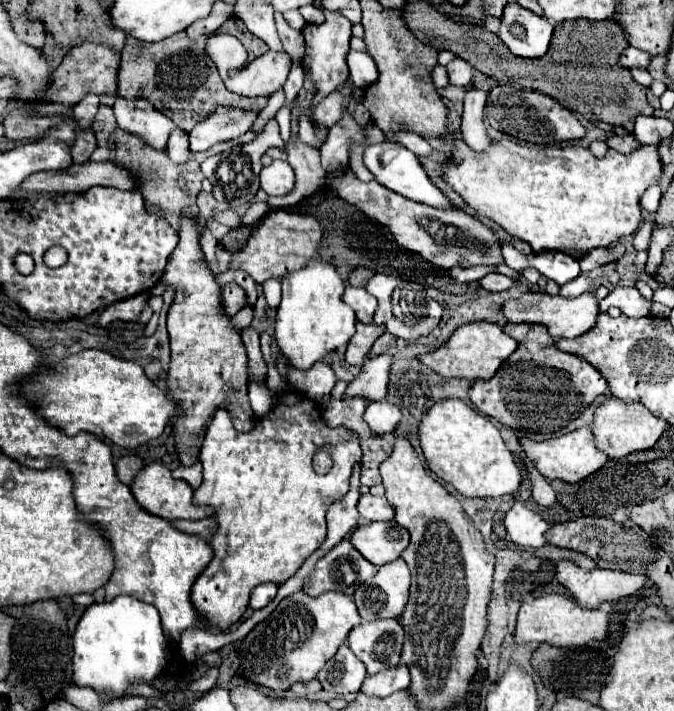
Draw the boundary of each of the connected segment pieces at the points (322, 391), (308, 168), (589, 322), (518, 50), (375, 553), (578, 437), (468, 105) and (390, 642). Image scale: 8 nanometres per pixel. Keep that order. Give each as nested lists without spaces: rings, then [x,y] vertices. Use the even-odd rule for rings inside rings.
[[[286,360],[286,370],[288,370],[288,384],[302,392],[304,396],[316,400],[316,402],[328,402],[330,400],[330,390],[334,388],[336,376],[334,370],[326,362],[316,362],[316,366],[308,370],[294,368]]]
[[[290,138],[286,142],[286,154],[288,154],[290,166],[296,172],[296,186],[288,196],[276,198],[276,202],[272,202],[272,198],[268,198],[268,204],[272,208],[294,206],[324,186],[326,172],[320,166],[320,154],[316,148],[304,144],[300,138],[294,138],[294,140]]]
[[[526,292],[518,300],[510,300],[504,304],[504,316],[508,322],[528,322],[528,324],[544,324],[552,338],[576,338],[590,330],[598,320],[598,298],[596,294],[588,292],[578,298],[564,298],[564,296],[550,296],[546,292]]]
[[[508,4],[502,14],[500,40],[512,54],[522,58],[540,58],[548,50],[554,26],[544,18],[522,6]]]
[[[394,520],[368,522],[350,536],[350,542],[366,560],[374,566],[382,566],[402,556],[402,550],[410,544],[410,534]]]
[[[588,426],[584,428],[578,428],[574,432],[568,432],[564,436],[558,436],[558,438],[550,438],[550,440],[544,440],[544,442],[534,442],[530,438],[522,438],[520,440],[526,456],[536,464],[536,468],[546,476],[546,478],[558,478],[558,480],[564,480],[564,482],[580,482],[582,478],[594,474],[596,470],[600,470],[606,462],[608,462],[608,456],[598,450],[596,446],[596,440],[594,440],[594,434]]]
[[[474,88],[466,94],[462,114],[462,138],[474,152],[486,152],[488,146],[492,146],[492,140],[484,124],[484,106],[486,106],[486,92]]]
[[[374,620],[358,624],[350,636],[350,650],[364,662],[368,674],[400,664],[404,628],[398,620]]]

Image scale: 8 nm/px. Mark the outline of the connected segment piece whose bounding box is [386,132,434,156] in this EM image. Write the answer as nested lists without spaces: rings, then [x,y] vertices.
[[[396,132],[396,134],[388,134],[386,140],[392,140],[392,142],[398,142],[402,146],[406,146],[408,150],[412,150],[414,154],[420,154],[420,156],[432,156],[434,154],[434,148],[424,140],[420,138],[418,134],[410,134],[410,132]]]

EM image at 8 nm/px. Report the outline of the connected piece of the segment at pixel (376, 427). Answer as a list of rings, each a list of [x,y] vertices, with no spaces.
[[[386,400],[370,402],[368,408],[366,408],[366,414],[364,414],[364,420],[372,428],[372,432],[378,434],[378,436],[396,430],[400,418],[402,418],[400,408],[390,404],[390,402],[386,402]]]

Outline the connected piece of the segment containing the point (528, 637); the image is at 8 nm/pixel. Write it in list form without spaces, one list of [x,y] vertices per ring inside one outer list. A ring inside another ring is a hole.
[[[546,594],[536,598],[532,604],[522,604],[518,612],[518,626],[516,626],[516,642],[548,642],[552,646],[584,646],[590,640],[604,640],[610,628],[610,614],[612,604],[604,602],[596,610],[580,608],[574,600],[562,594]]]

